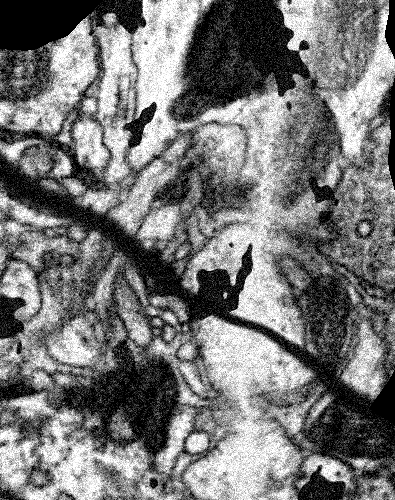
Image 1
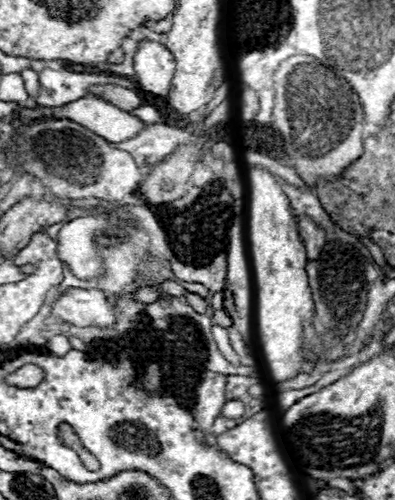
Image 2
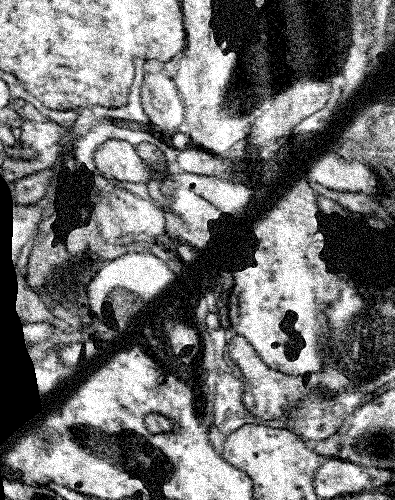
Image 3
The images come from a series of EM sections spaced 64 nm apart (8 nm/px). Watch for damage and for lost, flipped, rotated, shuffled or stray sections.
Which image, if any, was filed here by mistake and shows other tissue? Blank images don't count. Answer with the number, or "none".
none

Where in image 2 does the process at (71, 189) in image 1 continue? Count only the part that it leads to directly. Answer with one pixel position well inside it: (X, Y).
(149, 114)

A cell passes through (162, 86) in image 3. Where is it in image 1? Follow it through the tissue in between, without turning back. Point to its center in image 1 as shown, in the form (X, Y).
(89, 153)

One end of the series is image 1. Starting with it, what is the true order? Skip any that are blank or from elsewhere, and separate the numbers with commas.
1, 2, 3

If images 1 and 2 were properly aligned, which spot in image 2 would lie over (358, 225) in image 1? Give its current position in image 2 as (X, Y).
(380, 201)

